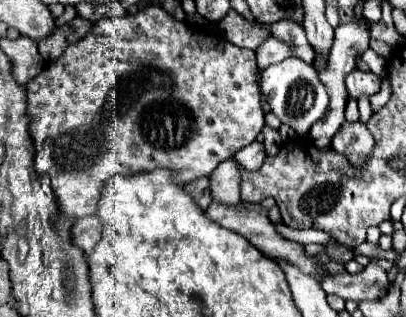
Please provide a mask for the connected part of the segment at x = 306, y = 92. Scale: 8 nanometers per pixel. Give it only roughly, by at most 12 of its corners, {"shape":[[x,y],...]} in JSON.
{"shape":[[299,58],[263,70],[269,110],[297,136],[327,112],[317,70]]}

